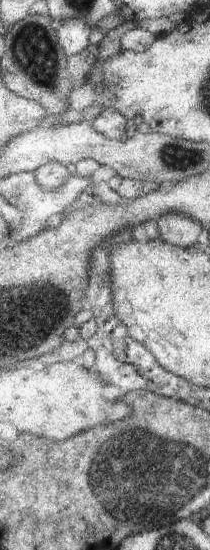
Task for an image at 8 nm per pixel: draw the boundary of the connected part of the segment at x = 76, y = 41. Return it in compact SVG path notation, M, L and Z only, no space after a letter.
M71 18L58 23L58 35L62 47L68 57L81 55L91 45L91 26L87 21L80 18Z

